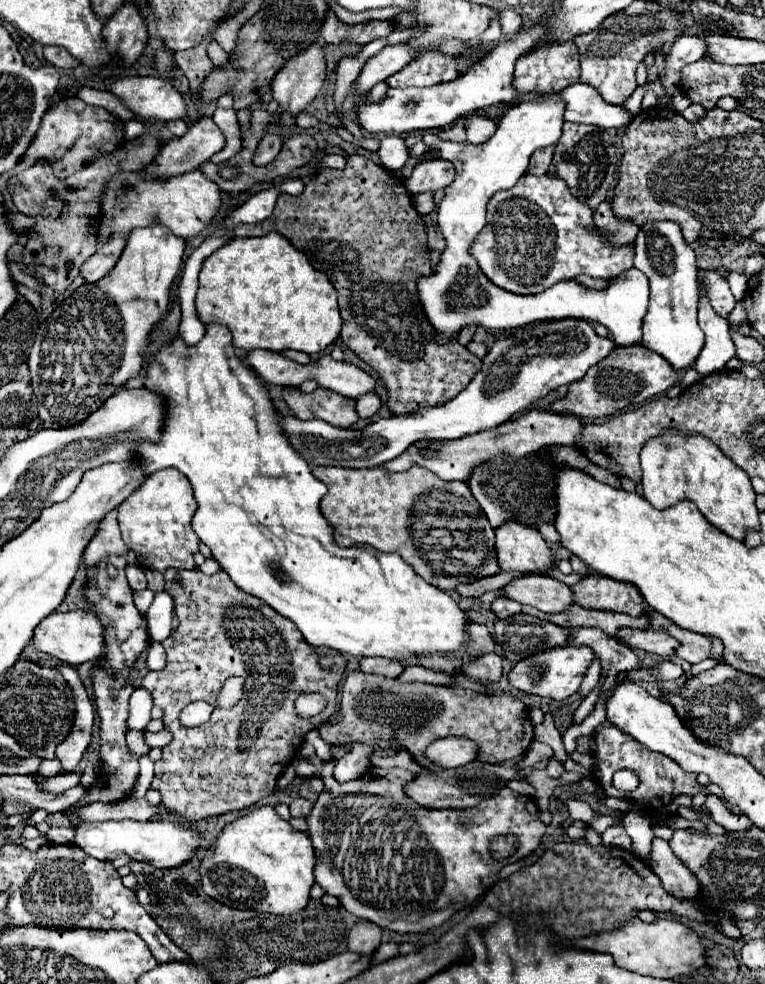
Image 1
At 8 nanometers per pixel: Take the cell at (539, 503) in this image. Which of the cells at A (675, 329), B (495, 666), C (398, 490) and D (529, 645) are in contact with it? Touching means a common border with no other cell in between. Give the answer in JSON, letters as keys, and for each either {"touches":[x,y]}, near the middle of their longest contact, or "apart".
{"A":"apart","B":"apart","C":{"touches":[480,505]},"D":"apart"}

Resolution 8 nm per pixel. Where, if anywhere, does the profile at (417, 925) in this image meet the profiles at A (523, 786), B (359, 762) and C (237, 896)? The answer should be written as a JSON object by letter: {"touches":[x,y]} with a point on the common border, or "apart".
{"A":{"touches":[519,792]},"B":{"touches":[345,781]},"C":{"touches":[315,856]}}

